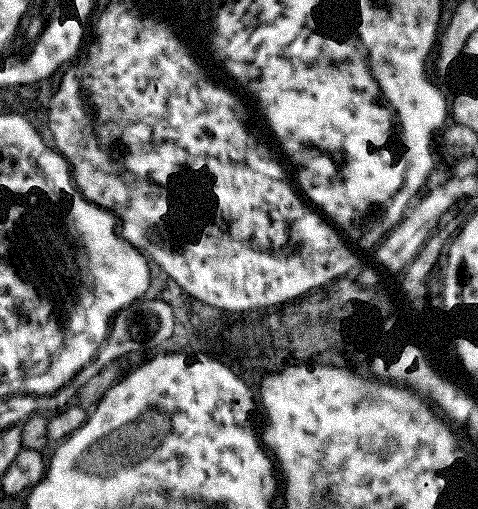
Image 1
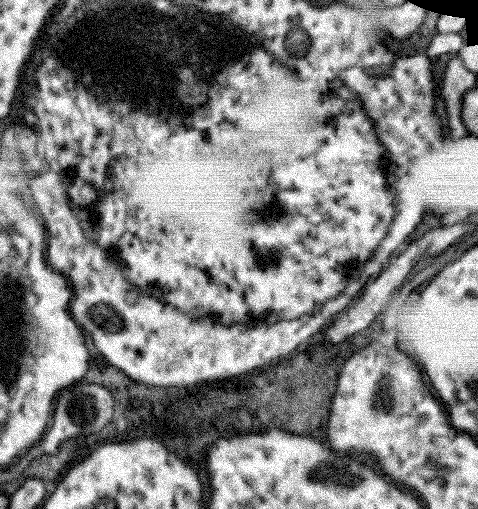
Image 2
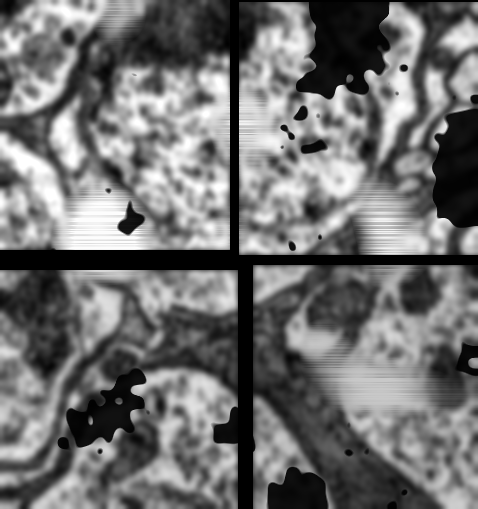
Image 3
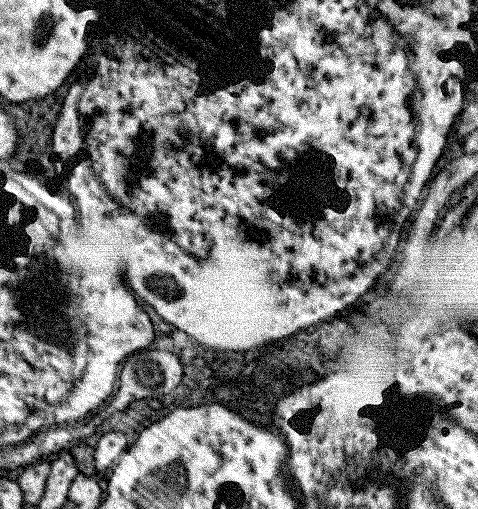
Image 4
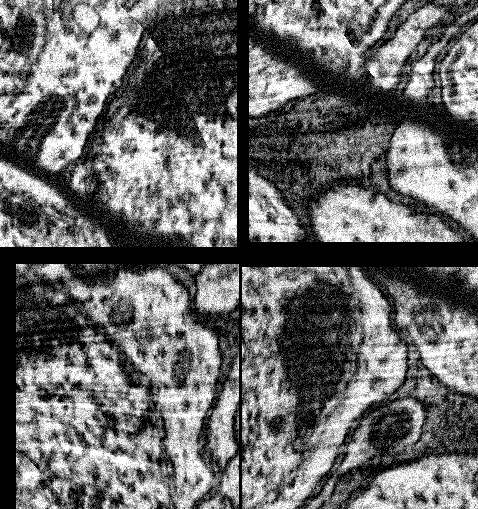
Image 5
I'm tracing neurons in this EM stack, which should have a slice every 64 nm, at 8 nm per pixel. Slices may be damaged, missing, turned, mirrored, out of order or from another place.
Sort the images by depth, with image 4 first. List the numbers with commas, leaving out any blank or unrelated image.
4, 2, 1, 5, 3

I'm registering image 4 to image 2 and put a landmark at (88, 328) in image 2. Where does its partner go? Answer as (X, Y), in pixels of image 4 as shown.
(150, 296)

